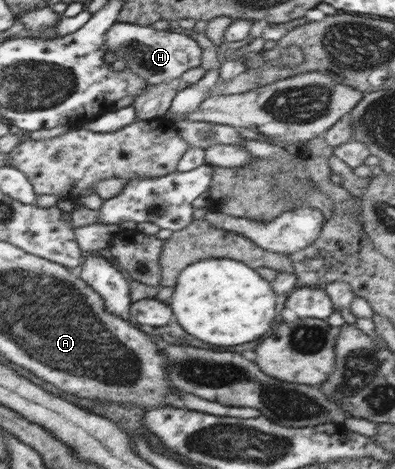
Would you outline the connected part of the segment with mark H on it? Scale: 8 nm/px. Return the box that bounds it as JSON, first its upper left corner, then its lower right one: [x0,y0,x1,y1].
[105,21,206,85]

